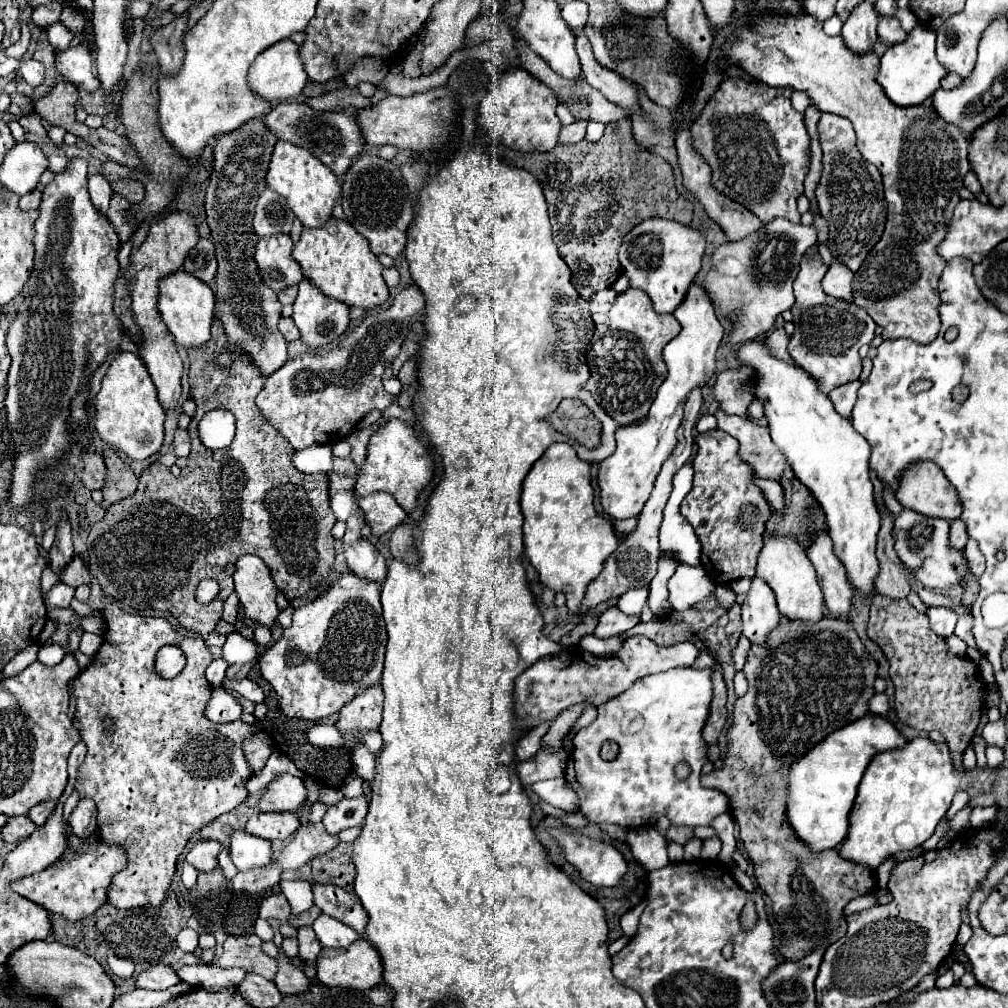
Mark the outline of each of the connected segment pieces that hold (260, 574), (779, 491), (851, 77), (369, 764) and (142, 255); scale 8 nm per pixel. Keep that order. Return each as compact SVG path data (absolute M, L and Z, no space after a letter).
M253 554L239 558L235 564L233 580L235 592L243 606L243 618L255 620L263 626L271 626L279 614L275 604L277 586L265 562Z
M755 478L757 486L761 486L765 498L771 504L771 510L783 510L783 488L779 482L773 480L763 480L763 478Z
M807 14L801 16L801 18L785 16L785 18L761 20L761 22L757 22L751 30L741 30L741 32L737 32L737 36L739 36L737 44L725 48L725 54L729 54L729 58L731 58L733 62L739 62L739 64L745 68L745 72L749 72L749 74L755 76L757 80L763 80L765 84L771 84L771 86L783 86L783 84L787 84L787 86L791 86L791 88L795 88L795 90L803 90L803 92L809 94L811 102L813 102L821 112L833 112L833 114L837 114L837 116L847 116L847 118L851 120L851 124L853 124L853 128L855 128L855 134L857 134L857 148L859 148L861 156L863 156L867 162L871 162L871 164L875 164L875 166L879 168L879 172L881 172L881 176L883 176L885 200L887 200L887 204L889 204L889 208L887 208L887 226L885 226L885 232L883 232L881 240L875 244L875 248L869 252L869 256L863 260L861 268L855 272L855 278L853 278L853 302L855 302L859 308L867 310L867 314L873 318L873 322L883 328L883 334L881 334L883 338L911 338L911 340L915 340L915 342L919 342L919 344L929 344L931 340L937 338L939 328L941 328L939 312L937 312L937 310L939 310L939 302L941 302L941 300L939 300L939 278L941 278L941 272L943 272L945 264L947 264L947 262L939 256L937 248L939 248L939 244L945 240L947 230L949 230L949 224L951 224L953 210L955 210L955 206L957 206L959 200L961 200L959 190L963 188L963 178L965 178L965 174L969 172L969 158L967 158L969 142L965 140L965 136L963 136L961 132L955 132L955 128L947 128L947 124L943 124L943 120L939 120L939 116L935 116L935 110L933 110L931 106L929 106L929 108L925 108L925 106L895 108L895 104L891 104L891 100L887 100L887 96L883 96L883 88L879 88L879 86L875 84L875 68L879 68L879 56L877 56L873 50L869 50L869 52L865 52L865 54L857 54L857 52L849 50L849 48L845 46L845 42L843 42L841 36L827 36L827 34L823 32L821 24L815 22L815 20L811 20L811 16L807 16Z
M363 746L359 750L353 752L353 764L355 764L355 772L365 780L365 782L373 782L375 778L375 756Z
M171 212L163 220L149 226L145 242L139 246L135 254L131 254L131 264L127 268L121 268L121 274L125 274L131 280L131 294L133 294L131 306L137 324L141 326L145 336L145 344L139 348L139 352L153 378L153 384L157 386L159 402L165 410L175 410L179 406L183 364L175 350L173 336L167 332L167 326L161 322L157 314L157 282L161 280L161 276L177 272L183 266L185 256L197 242L199 242L199 226L195 216L189 212Z

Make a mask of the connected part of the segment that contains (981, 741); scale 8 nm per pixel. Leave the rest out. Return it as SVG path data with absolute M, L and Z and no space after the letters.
M975 735L972 739L973 750L975 750L975 754L977 754L977 766L981 766L983 768L983 764L985 764L985 748L989 746L987 742L985 742L985 738L980 735Z

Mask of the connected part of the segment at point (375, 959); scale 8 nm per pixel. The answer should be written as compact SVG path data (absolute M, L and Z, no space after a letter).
M365 938L341 950L323 948L317 958L317 978L331 988L367 990L383 982L383 960Z

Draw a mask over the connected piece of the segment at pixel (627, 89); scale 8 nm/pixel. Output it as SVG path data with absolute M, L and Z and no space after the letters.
M575 28L575 48L577 48L577 54L579 54L579 60L581 60L581 70L585 74L585 80L597 88L599 92L603 92L605 98L609 98L613 104L625 108L627 112L631 110L639 110L637 106L637 94L635 94L635 88L629 80L621 78L619 74L603 68L593 52L591 52L591 44L587 40L585 34L581 34L581 28Z

